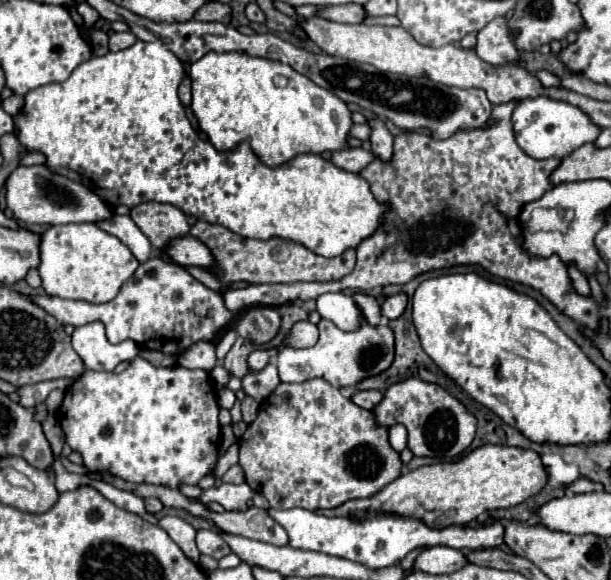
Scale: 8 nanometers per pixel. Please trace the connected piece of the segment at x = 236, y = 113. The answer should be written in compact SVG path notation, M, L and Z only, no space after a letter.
M208 52L190 66L188 74L192 80L192 110L216 150L232 150L240 140L248 140L264 164L282 166L304 152L322 154L346 148L348 130L352 126L348 106L334 92L316 86L310 78L286 64L254 58L242 52Z

